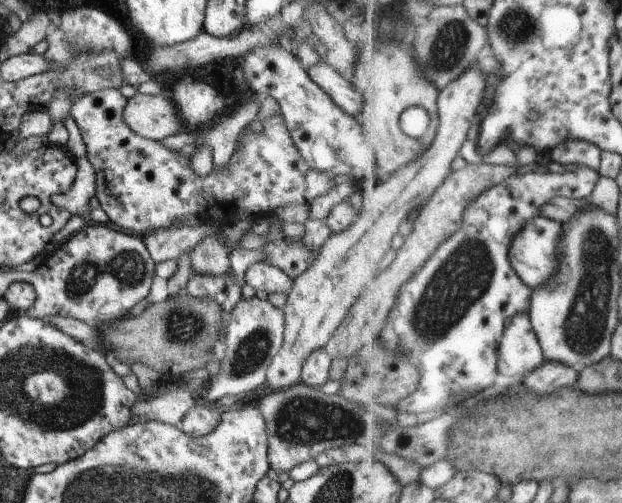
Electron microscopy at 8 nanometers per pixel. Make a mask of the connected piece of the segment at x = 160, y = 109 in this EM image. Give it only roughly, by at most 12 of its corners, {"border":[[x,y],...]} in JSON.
{"border":[[162,94],[130,96],[122,120],[134,134],[160,141],[184,130]]}

